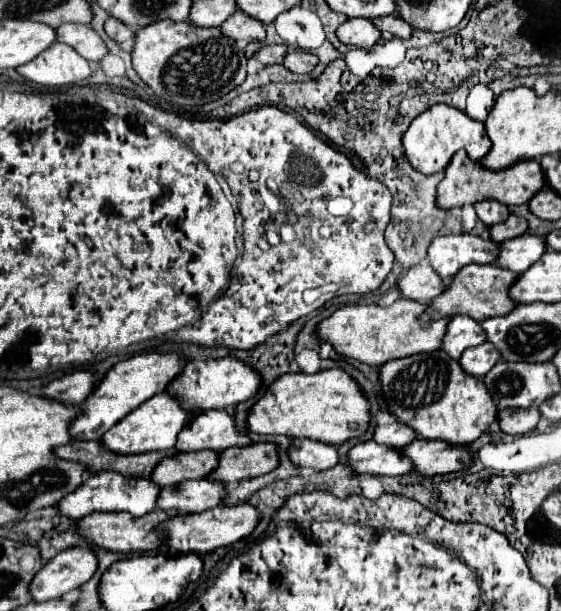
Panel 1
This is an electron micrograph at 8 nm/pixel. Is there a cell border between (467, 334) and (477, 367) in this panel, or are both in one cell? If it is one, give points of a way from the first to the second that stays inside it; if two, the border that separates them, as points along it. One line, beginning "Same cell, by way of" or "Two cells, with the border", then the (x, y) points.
Two cells, with the border (459, 360), (462, 356), (462, 353), (465, 352), (466, 349), (481, 345), (482, 343), (485, 343), (487, 340)

